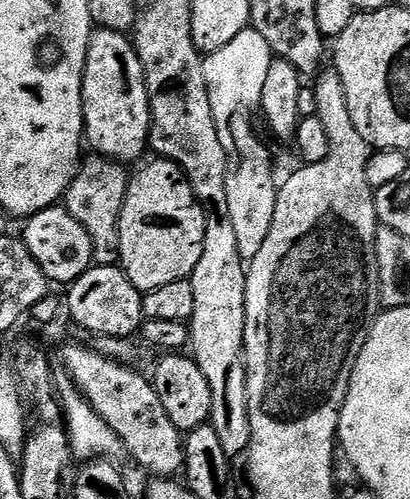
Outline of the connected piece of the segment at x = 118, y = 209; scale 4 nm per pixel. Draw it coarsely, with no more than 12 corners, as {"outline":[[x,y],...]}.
{"outline":[[86,156],[63,208],[91,235],[96,265],[120,262],[131,176]]}

